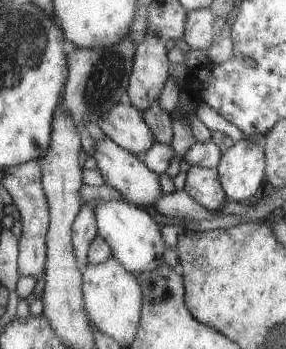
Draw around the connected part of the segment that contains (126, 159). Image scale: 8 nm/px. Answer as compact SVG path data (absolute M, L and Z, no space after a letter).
M104 134L101 139L96 141L96 151L92 157L94 166L101 173L105 184L122 191L122 195L128 199L129 203L146 209L153 207L154 203L162 197L162 187L160 187L160 175L155 173L140 156L134 155L132 151L124 149L118 145L116 141L112 140L107 134Z

